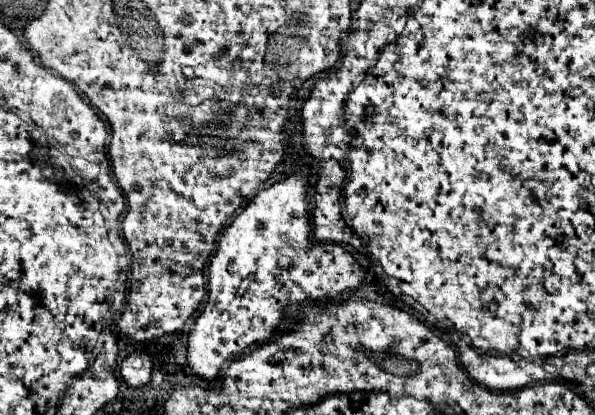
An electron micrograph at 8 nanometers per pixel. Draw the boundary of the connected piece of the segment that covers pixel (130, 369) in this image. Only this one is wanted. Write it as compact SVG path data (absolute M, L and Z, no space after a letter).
M132 352L118 370L120 378L130 386L130 388L142 388L152 374L152 360L146 352Z

